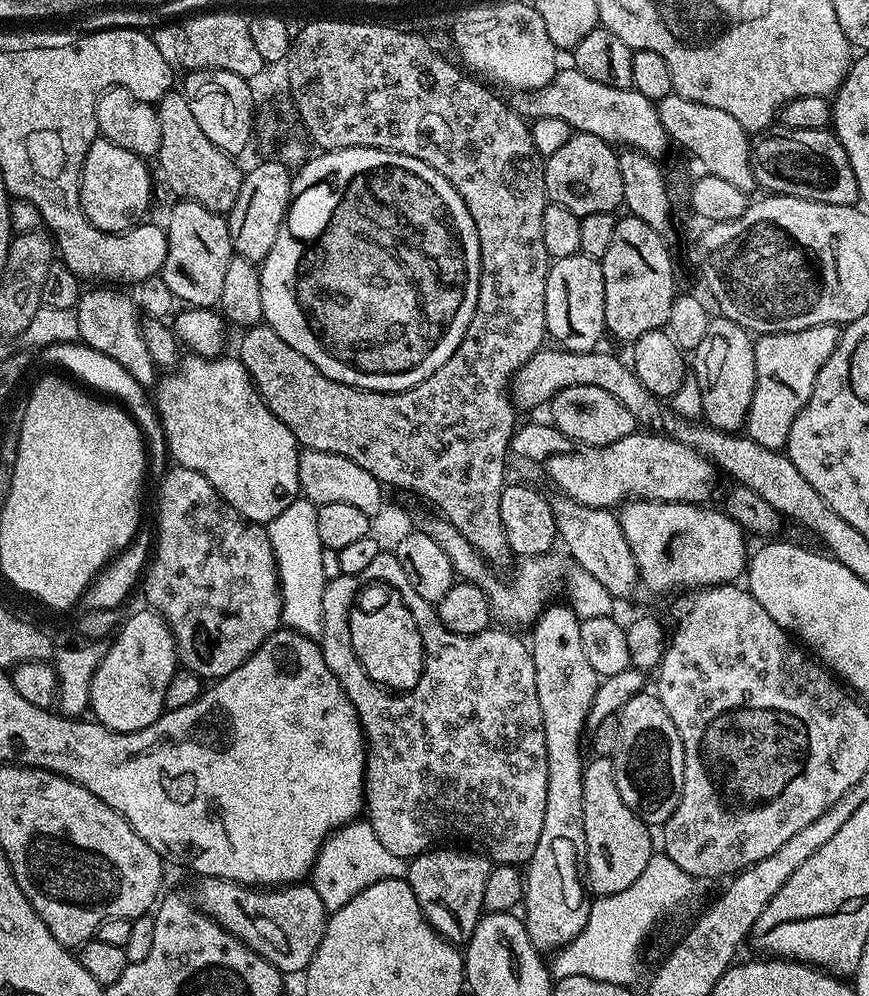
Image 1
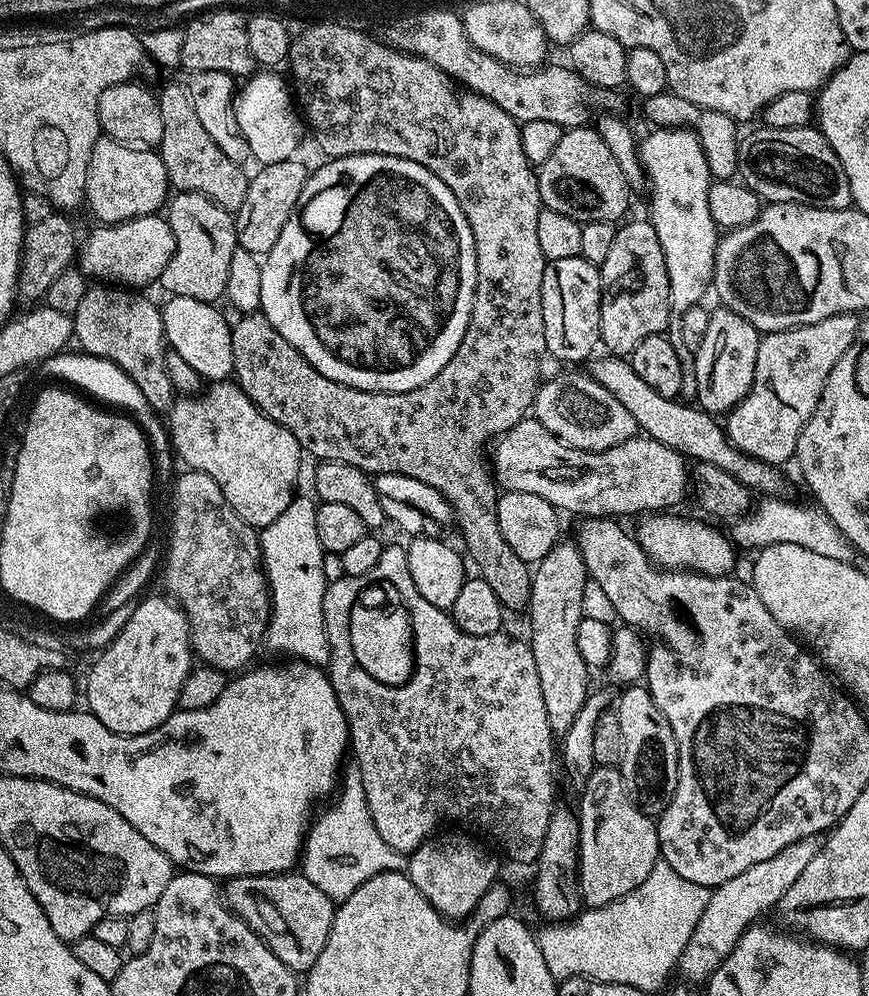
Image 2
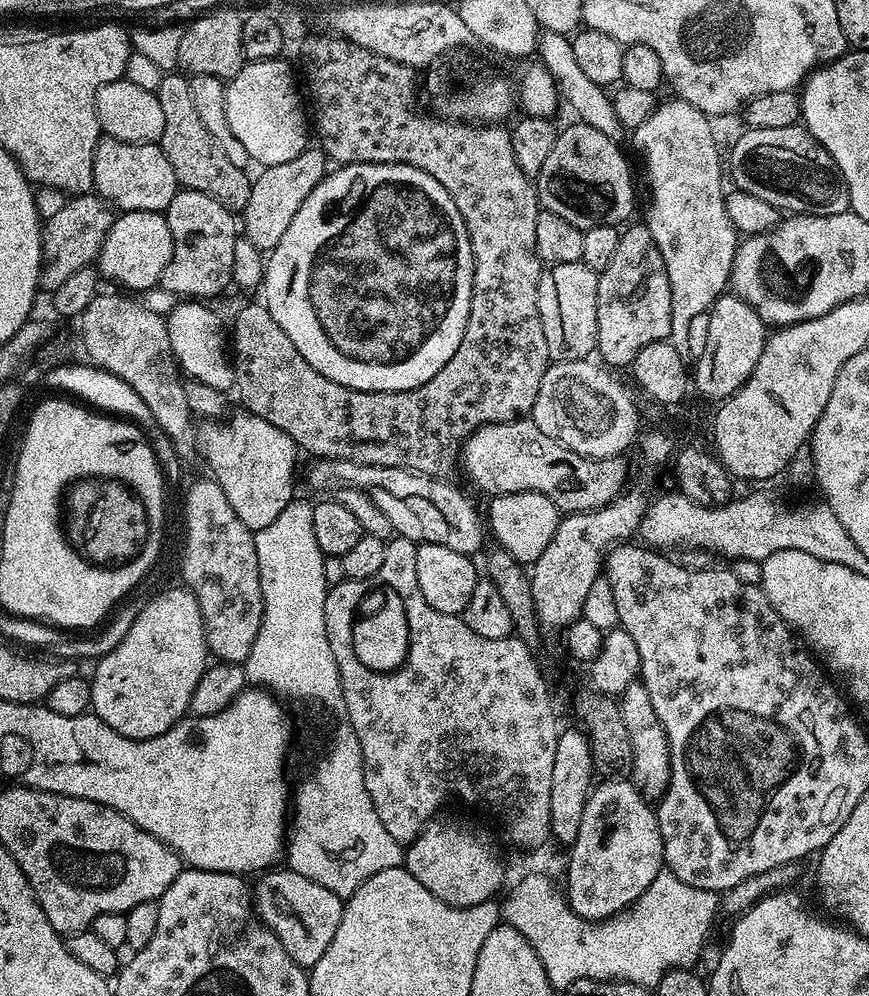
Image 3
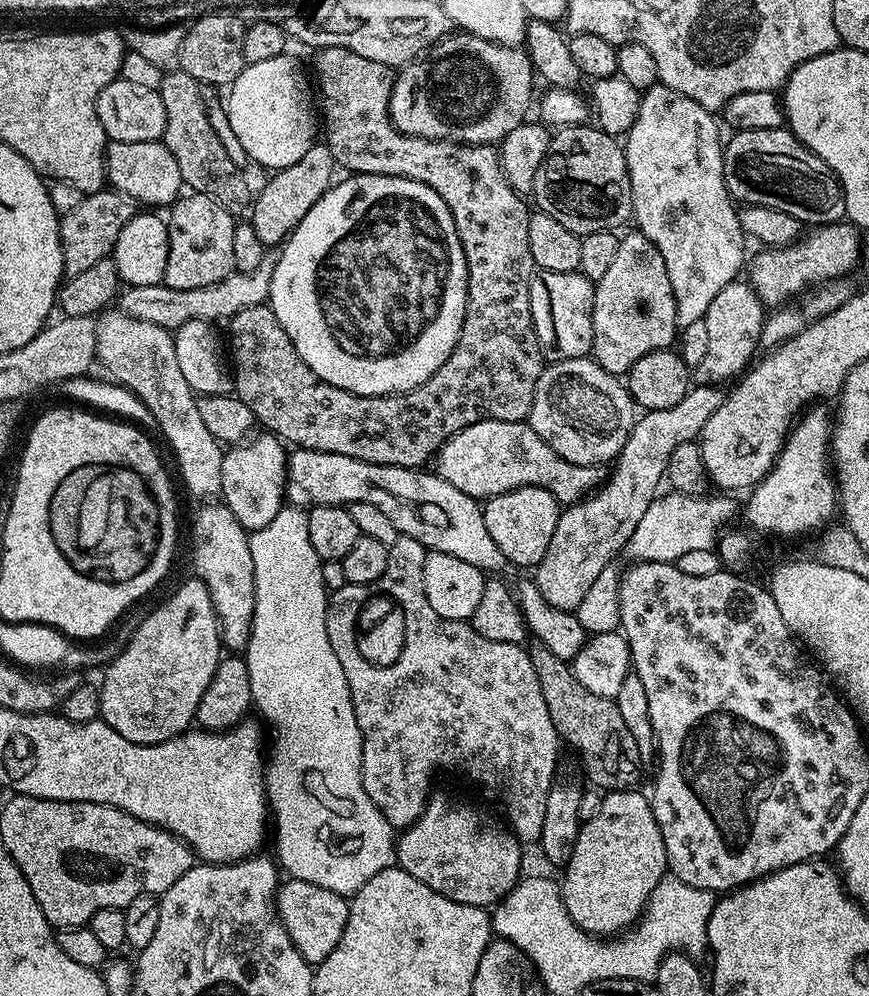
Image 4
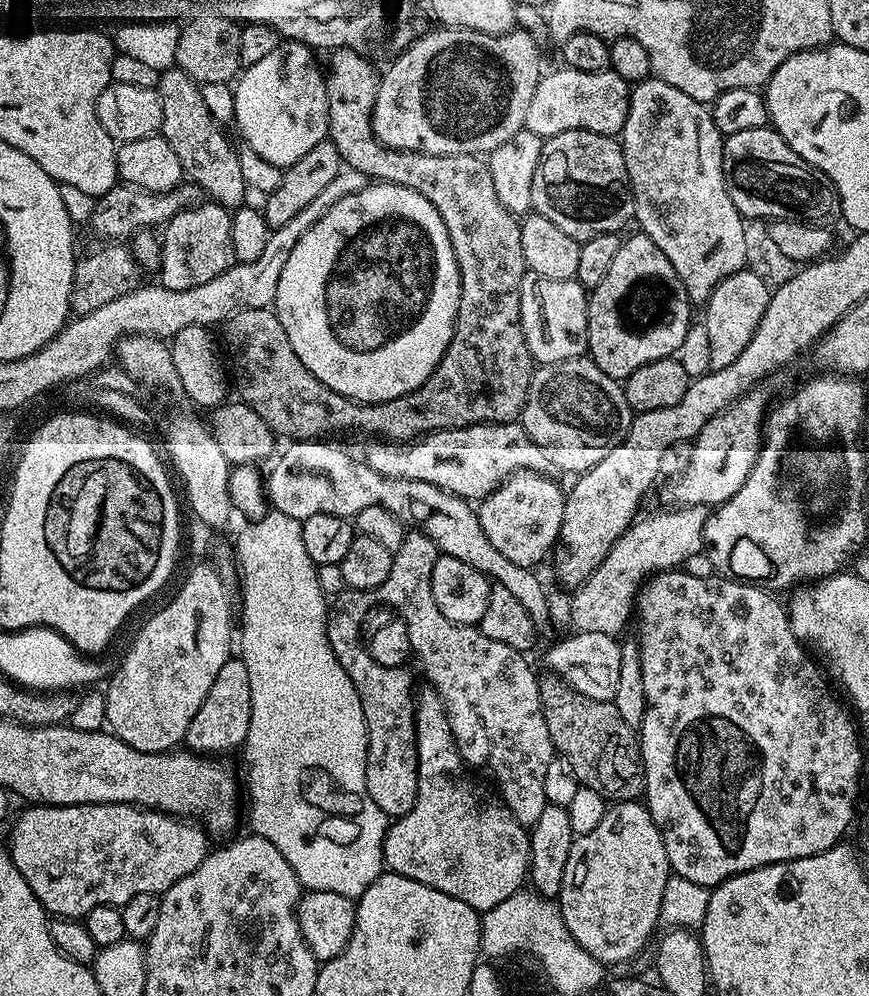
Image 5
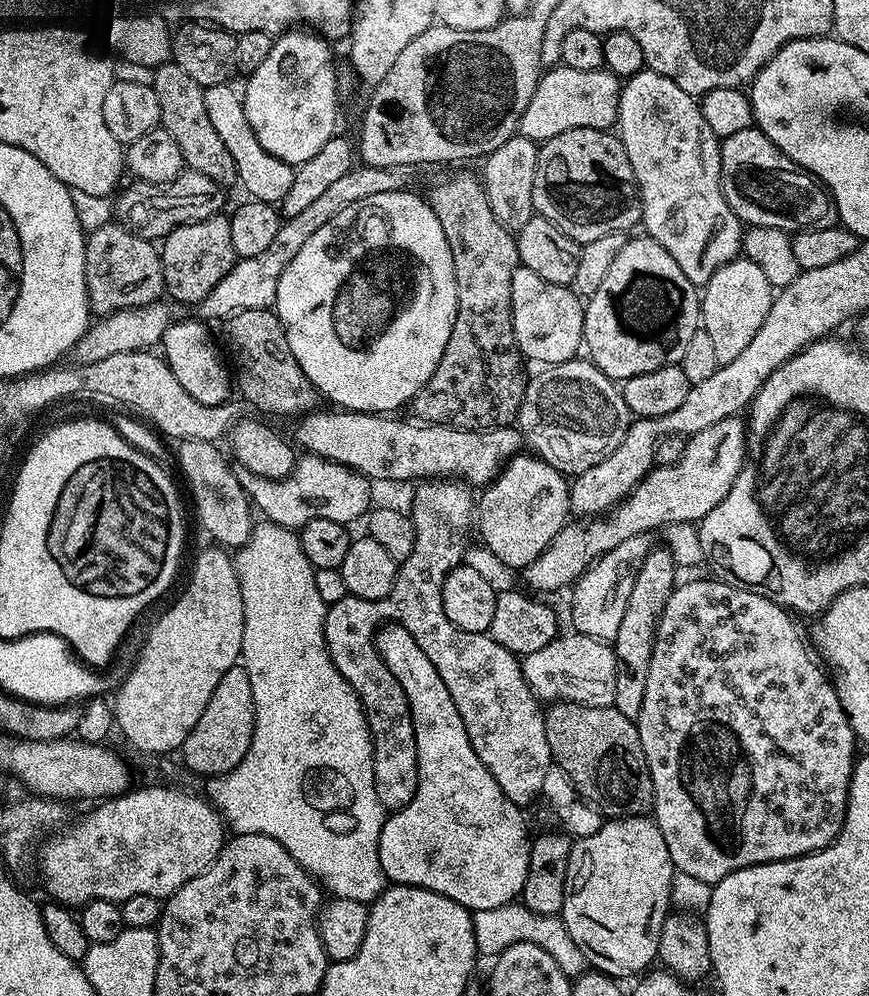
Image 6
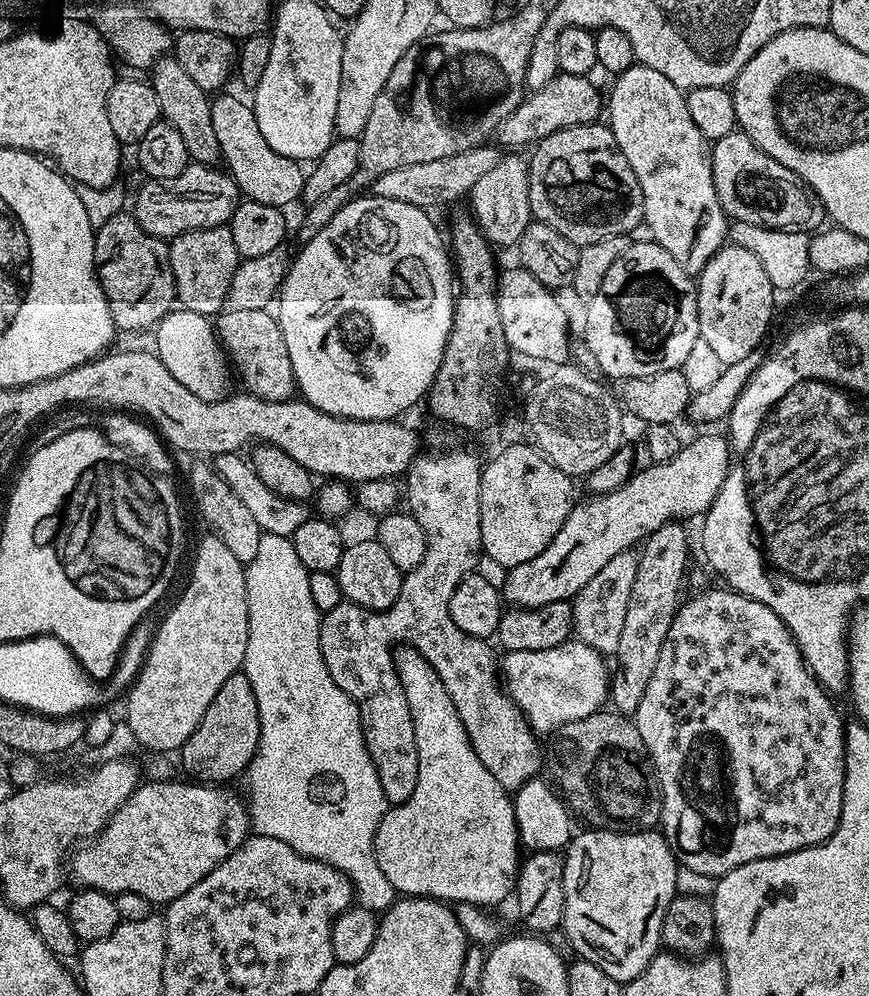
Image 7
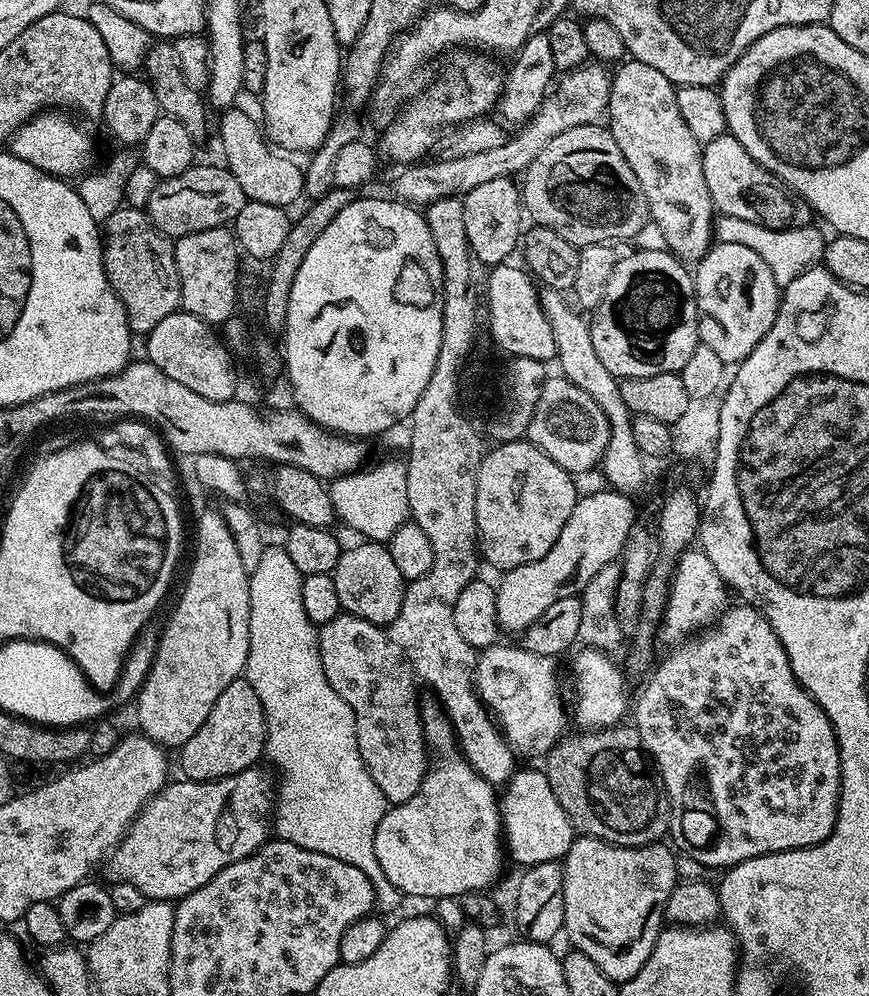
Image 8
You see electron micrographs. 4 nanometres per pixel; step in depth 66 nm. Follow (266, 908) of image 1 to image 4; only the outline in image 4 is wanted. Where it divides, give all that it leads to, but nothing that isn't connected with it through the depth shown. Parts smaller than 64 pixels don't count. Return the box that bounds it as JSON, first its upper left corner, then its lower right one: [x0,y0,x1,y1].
[276,879,349,966]

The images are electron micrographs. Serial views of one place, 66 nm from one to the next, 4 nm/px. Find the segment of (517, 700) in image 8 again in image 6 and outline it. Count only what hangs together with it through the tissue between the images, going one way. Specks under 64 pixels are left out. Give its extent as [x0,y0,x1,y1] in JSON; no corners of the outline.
[523,630,616,708]

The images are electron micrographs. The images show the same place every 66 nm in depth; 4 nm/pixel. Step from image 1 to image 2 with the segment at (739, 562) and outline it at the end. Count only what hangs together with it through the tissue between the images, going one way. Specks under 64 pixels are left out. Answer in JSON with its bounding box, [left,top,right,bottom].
[634,514,737,576]

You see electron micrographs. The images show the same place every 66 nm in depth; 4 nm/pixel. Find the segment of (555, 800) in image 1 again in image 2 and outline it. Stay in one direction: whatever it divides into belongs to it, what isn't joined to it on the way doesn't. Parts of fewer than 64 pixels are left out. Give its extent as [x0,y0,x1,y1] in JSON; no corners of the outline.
[526,542,590,922]

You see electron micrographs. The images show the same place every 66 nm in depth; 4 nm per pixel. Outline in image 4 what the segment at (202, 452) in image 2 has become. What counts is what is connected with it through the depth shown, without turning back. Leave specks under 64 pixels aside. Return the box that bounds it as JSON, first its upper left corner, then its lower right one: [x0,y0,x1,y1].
[222,435,289,533]

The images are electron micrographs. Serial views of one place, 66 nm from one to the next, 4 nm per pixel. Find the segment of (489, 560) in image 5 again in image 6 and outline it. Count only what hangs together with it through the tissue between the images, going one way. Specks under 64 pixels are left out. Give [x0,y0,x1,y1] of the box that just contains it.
[232,454,373,531]

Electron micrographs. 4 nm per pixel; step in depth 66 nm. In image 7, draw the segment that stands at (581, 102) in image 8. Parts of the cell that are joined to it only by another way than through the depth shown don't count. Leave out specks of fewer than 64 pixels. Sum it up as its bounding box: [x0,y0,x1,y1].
[371,146,501,210]

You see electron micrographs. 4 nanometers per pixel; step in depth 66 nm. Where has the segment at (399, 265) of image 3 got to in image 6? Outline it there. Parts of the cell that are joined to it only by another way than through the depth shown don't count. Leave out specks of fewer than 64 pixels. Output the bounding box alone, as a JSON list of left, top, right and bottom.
[274,190,456,414]

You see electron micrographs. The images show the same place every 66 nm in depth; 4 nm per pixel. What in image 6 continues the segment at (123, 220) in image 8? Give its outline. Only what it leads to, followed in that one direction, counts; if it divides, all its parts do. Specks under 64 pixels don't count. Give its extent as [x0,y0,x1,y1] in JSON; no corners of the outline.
[84,222,165,314]

